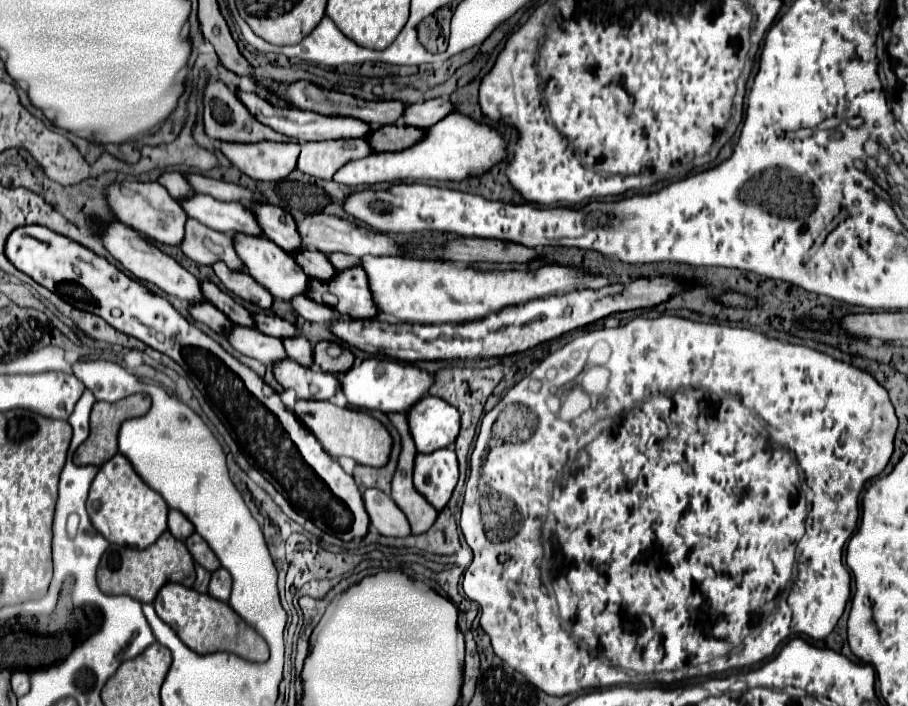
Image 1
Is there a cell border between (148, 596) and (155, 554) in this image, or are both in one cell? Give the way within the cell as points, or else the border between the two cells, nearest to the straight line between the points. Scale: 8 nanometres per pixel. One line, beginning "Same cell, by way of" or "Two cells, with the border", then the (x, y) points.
Same cell, by way of (154, 586)

